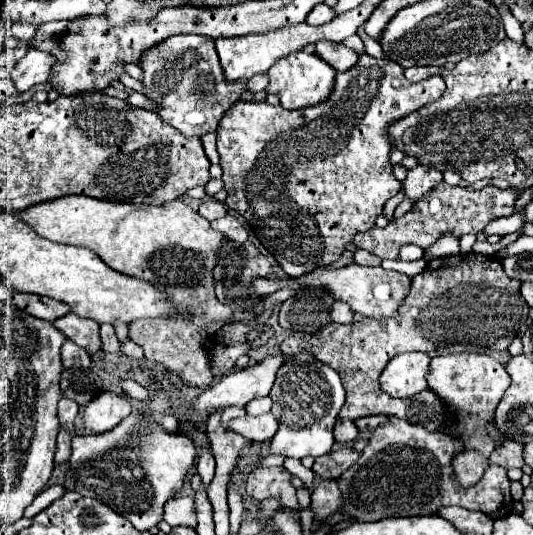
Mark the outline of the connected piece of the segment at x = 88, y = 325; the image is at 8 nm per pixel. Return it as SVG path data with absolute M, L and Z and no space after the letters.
M68 313L60 319L54 321L54 327L60 329L70 341L74 341L76 345L84 347L90 355L98 353L102 343L100 343L100 335L98 335L98 323L92 319L82 319L76 317L74 313Z

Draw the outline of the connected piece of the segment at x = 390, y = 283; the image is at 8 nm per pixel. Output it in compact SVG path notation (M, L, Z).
M348 265L342 269L316 269L300 279L288 279L288 281L270 281L270 279L258 279L254 289L260 295L272 295L274 291L282 287L298 287L298 285L310 285L310 287L324 287L328 289L334 299L340 299L352 307L354 313L360 313L364 317L390 317L396 313L396 309L402 305L406 293L410 291L410 279L398 271L386 271L384 267L362 267L362 265Z

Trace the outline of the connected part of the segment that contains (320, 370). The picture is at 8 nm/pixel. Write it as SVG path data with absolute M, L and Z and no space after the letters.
M308 349L292 355L280 369L270 391L272 413L278 417L278 431L270 441L270 453L302 459L306 455L320 457L330 453L334 445L332 427L338 417L338 411L344 405L344 387L340 375L318 361Z

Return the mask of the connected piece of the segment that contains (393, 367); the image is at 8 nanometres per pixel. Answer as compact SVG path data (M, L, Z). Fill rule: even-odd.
M404 353L404 355L396 355L386 369L380 375L380 387L392 395L392 397L414 397L416 393L428 389L428 377L430 373L430 355L428 353Z

